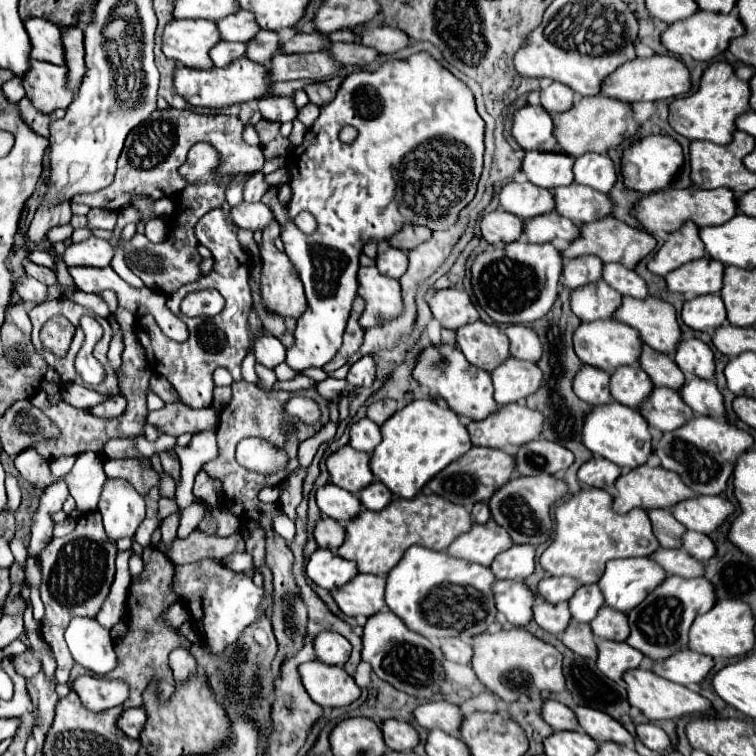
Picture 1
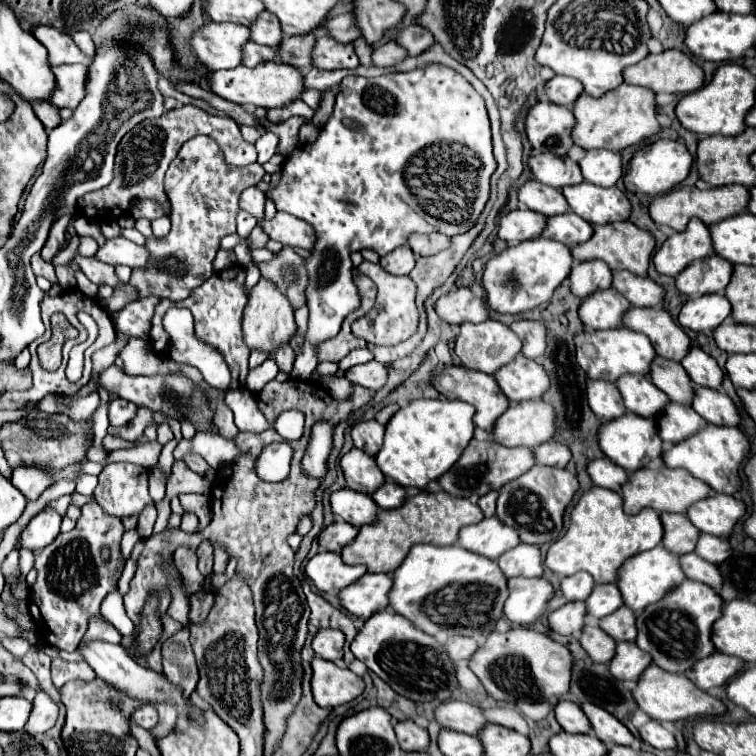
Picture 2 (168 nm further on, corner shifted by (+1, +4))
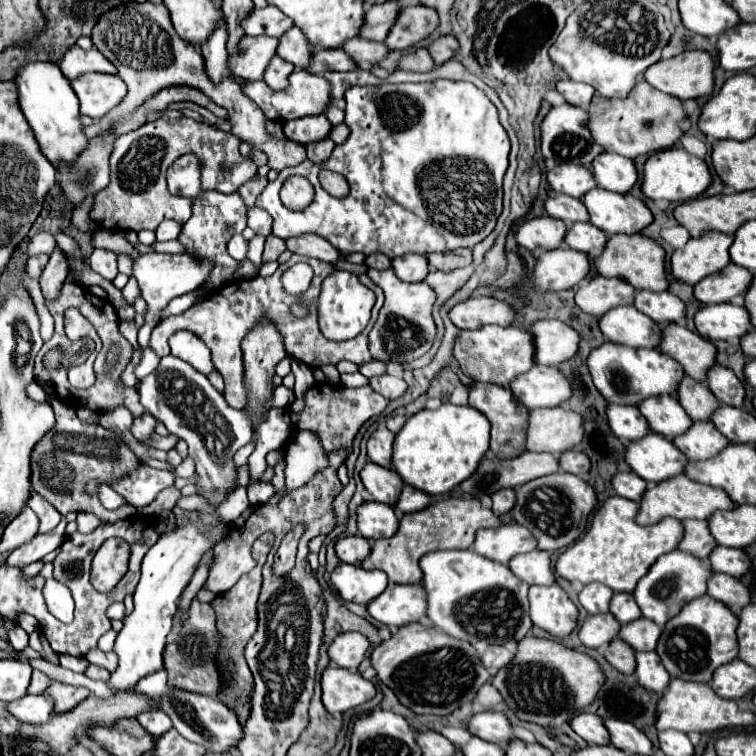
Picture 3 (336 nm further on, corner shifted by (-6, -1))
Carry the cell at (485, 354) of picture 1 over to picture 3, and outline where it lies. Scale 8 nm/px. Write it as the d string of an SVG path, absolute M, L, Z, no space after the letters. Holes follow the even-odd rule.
M483 326L477 330L463 330L457 336L453 356L461 364L461 372L473 382L489 382L497 386L509 386L515 376L521 376L535 364L533 336L515 326Z

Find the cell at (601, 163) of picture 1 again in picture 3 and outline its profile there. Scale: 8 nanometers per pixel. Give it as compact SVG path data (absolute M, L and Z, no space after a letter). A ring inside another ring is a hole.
M603 152L593 160L593 174L601 188L621 194L627 194L639 178L635 162L613 152Z

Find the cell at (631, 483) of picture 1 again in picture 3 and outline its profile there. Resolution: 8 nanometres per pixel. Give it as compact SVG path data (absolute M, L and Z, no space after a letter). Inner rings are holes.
M679 474L675 478L669 478L665 482L653 484L645 490L641 502L639 502L641 510L637 514L637 524L641 526L651 526L661 522L663 518L671 516L677 520L687 520L687 518L697 518L697 520L707 520L715 510L733 510L735 504L731 502L729 496L725 496L723 490L707 486L707 484L699 484L689 480L685 474Z

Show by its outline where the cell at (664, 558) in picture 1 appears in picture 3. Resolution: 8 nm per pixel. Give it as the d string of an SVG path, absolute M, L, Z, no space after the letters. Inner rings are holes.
M713 574L711 576L707 594L711 598L723 602L725 606L743 608L743 606L751 604L751 594L747 592L747 588L743 588L743 584L737 578L725 576L725 574Z

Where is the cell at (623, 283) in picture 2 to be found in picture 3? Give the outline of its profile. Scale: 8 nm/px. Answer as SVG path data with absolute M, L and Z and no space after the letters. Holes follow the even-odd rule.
M649 290L635 292L635 308L661 324L685 320L685 304L669 290L665 290L665 292L649 292Z

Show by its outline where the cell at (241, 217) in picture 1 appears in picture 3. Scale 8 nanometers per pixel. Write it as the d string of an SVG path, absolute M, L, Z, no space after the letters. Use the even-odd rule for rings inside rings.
M303 234L303 236L287 240L285 244L287 244L287 250L291 250L295 254L303 254L307 258L317 258L317 260L329 262L329 264L335 264L341 256L337 248L333 248L327 240L323 240L317 234Z

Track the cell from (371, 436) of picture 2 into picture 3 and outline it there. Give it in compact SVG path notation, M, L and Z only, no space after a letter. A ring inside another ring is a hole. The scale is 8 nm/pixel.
M379 428L377 432L373 432L367 442L369 460L383 468L393 468L393 440L395 434L387 428Z

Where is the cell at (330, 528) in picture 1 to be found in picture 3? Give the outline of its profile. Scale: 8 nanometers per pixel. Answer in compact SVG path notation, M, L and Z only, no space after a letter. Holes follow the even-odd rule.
M349 536L349 538L341 538L337 544L335 544L335 552L339 556L341 562L345 564L355 564L355 566L361 566L361 562L369 556L371 552L371 544L367 538L363 536Z

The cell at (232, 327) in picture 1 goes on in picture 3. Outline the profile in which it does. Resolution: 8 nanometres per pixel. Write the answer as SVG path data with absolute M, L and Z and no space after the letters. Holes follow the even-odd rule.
M292 254L291 260L280 264L274 274L269 278L249 278L249 280L235 280L231 284L227 284L223 290L215 292L213 296L209 296L207 300L191 306L189 310L185 310L183 314L177 314L177 316L167 316L163 318L151 332L151 340L149 340L149 346L155 354L159 356L165 356L167 354L167 340L169 336L175 332L175 330L191 330L193 334L197 334L197 338L201 338L207 348L213 352L213 364L215 368L223 374L223 380L225 380L225 398L227 398L227 404L231 408L237 408L241 410L245 406L245 396L247 396L247 390L243 386L243 352L241 352L241 340L245 338L245 334L249 330L255 328L255 324L261 324L263 318L269 318L269 322L279 330L279 334L283 336L283 342L285 342L285 350L289 356L297 358L299 362L303 364L309 364L313 368L321 366L321 364L337 364L341 360L349 360L349 362L355 362L357 366L361 364L367 364L371 362L371 354L369 354L369 348L367 348L367 334L369 330L373 328L375 320L377 320L377 314L379 314L379 308L383 306L383 290L379 290L371 280L369 280L367 274L361 274L358 276L363 284L367 284L375 296L377 296L377 302L373 306L373 312L371 312L371 320L367 324L367 328L351 338L351 340L345 340L345 342L333 342L333 340L327 340L321 330L319 330L318 324L318 297L321 292L321 282L331 274L333 266L327 264L327 262L319 262L319 260L313 260L313 258L305 258L305 256ZM297 262L307 262L311 264L313 269L313 279L311 280L311 286L305 294L301 296L291 296L285 292L283 284L281 284L281 276L287 268L291 268L293 264ZM293 302L299 302L299 304L305 304L307 310L309 310L309 316L307 318L295 318L291 314L291 304Z

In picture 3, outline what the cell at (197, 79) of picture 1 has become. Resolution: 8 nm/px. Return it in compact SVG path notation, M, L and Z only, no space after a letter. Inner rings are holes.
M295 70L289 76L289 88L275 92L271 90L263 80L257 82L245 82L243 94L249 96L269 120L289 120L289 118L303 118L303 116L317 116L323 114L331 102L331 84L317 74L305 72L305 70Z

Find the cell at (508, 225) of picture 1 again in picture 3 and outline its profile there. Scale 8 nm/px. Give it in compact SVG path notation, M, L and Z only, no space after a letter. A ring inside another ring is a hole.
M541 216L527 220L519 226L517 232L517 242L519 246L527 250L555 250L557 246L563 244L563 236L567 234L567 226L563 220L551 218L551 216Z

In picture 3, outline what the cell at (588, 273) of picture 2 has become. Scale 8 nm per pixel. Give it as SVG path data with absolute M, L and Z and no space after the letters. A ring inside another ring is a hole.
M595 276L579 286L575 294L575 304L591 316L603 316L611 308L633 304L633 296L635 288L625 280Z

